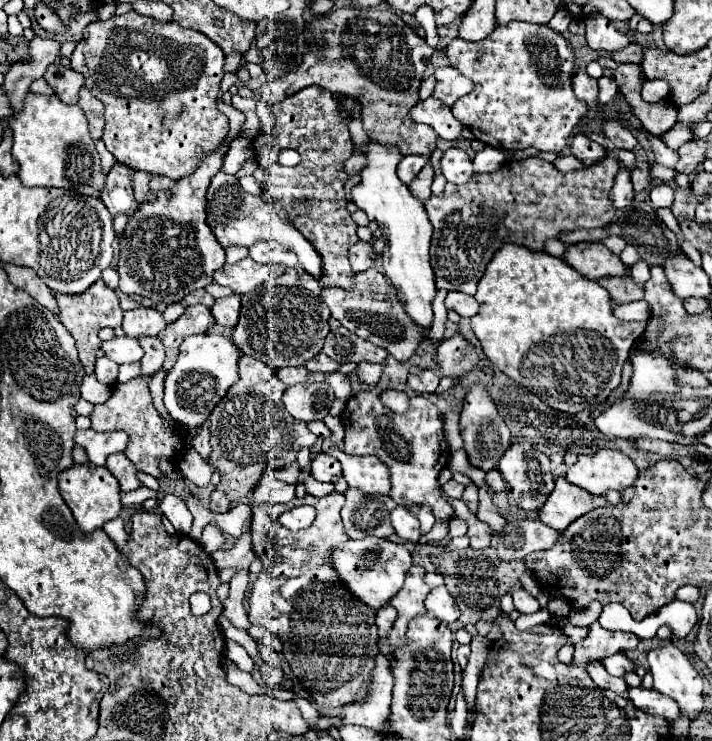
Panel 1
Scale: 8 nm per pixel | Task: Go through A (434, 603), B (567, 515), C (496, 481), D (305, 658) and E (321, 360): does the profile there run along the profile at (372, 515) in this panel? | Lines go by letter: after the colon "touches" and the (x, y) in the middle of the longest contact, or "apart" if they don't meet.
A: apart
B: apart
C: apart
D: touches (341, 517)
E: apart

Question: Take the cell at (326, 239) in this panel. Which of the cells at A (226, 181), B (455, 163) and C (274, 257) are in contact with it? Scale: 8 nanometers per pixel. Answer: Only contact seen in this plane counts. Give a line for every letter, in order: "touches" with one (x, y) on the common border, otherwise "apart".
A: touches (308, 242)
B: apart
C: apart

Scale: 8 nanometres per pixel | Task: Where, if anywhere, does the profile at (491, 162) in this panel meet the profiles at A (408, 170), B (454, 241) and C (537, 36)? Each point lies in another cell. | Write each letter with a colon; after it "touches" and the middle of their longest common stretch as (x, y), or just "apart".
A: apart
B: touches (490, 172)
C: touches (495, 147)

